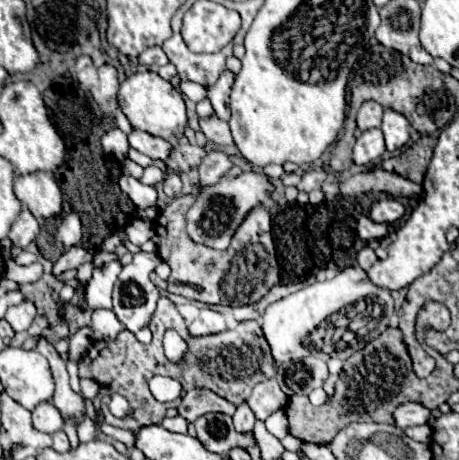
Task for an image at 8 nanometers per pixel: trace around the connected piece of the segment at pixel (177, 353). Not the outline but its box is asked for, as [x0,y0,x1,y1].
[164,330,188,364]

